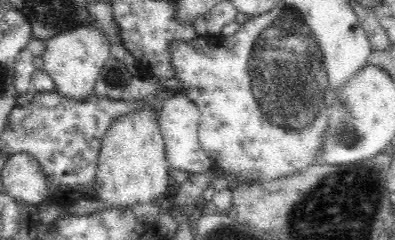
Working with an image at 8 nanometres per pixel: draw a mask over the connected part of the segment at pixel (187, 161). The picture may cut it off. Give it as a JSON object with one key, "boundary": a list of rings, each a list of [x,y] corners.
{"boundary":[[[178,91],[159,105],[157,115],[158,127],[165,142],[165,157],[170,168],[190,172],[192,175],[209,171],[213,167],[212,159],[199,143],[198,128],[201,115],[192,100]]]}

